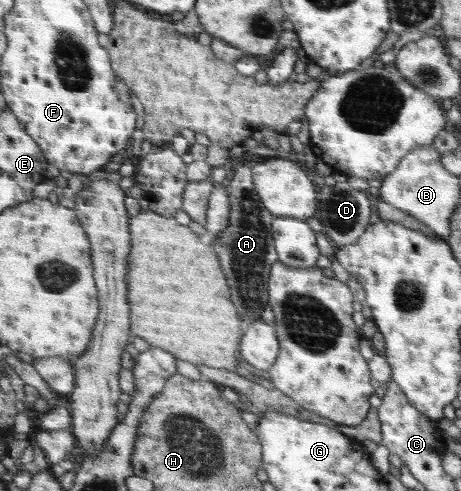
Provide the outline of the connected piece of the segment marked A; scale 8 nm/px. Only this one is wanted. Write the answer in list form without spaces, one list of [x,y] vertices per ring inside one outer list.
[[[240,166],[230,174],[230,197],[232,200],[230,227],[214,241],[224,271],[231,284],[232,299],[239,308],[243,326],[246,328],[257,319],[269,303],[268,282],[273,263],[279,261],[272,237],[272,215],[262,205],[252,182],[250,167]]]

